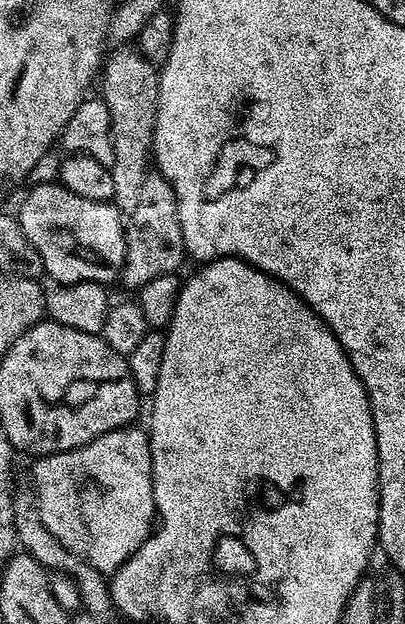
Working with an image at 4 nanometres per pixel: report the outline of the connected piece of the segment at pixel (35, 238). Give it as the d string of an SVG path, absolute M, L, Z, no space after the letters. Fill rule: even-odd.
M39 183L23 199L23 204L17 212L19 227L23 230L24 236L35 247L40 259L43 262L43 271L51 274L56 284L64 283L101 283L110 284L111 271L103 263L122 264L125 254L125 223L121 218L118 208L107 201L97 199L86 199L75 195L69 189L65 189L62 183ZM87 243L97 258L92 263L87 263Z

